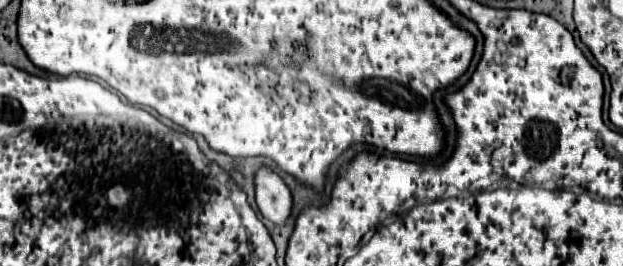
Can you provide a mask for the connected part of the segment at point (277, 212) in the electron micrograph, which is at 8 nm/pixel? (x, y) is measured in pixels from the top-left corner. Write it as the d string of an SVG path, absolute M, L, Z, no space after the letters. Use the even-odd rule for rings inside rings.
M262 165L254 173L254 187L260 213L272 223L282 225L290 217L292 209L292 195L286 183L270 167Z

